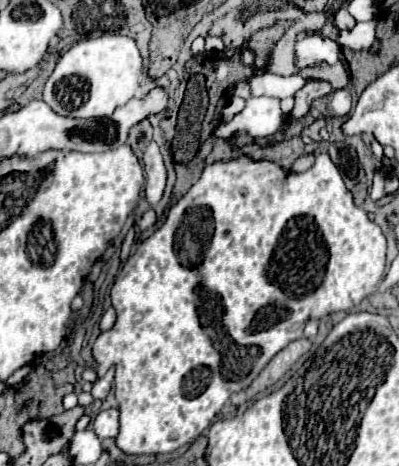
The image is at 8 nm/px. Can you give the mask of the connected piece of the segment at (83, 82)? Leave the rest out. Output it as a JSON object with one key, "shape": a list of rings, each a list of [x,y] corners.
{"shape":[[[106,34],[74,44],[50,74],[42,100],[60,116],[106,118],[120,104],[126,104],[142,78],[142,56],[128,36]]]}

